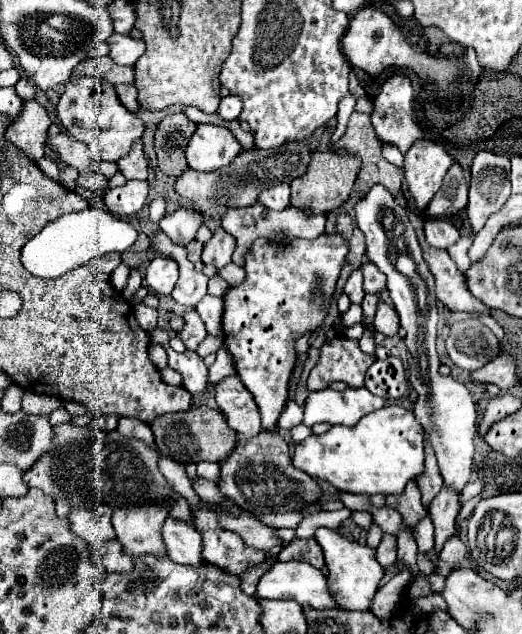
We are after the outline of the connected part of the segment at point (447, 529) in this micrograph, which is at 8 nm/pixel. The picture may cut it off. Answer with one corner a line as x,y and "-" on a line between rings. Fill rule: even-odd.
441,489
435,499
431,501
431,507
429,507
429,515
433,519
433,525
435,525
435,545
433,549
439,553
445,545
445,541
453,535
457,535
457,515
459,515
459,499
457,499
457,493
453,489

